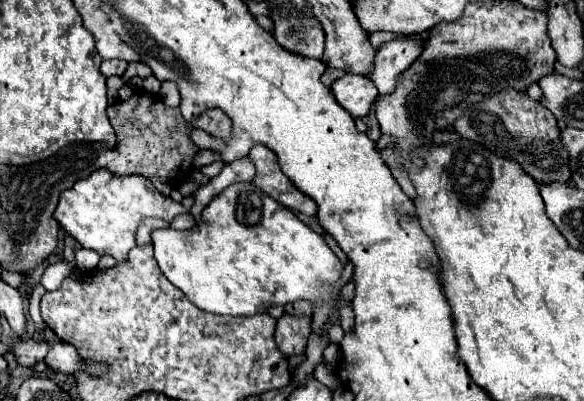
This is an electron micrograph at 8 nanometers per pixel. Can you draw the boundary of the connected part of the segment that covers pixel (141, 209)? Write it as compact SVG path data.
M107 168L89 174L85 180L77 180L73 188L65 190L59 198L55 220L71 234L83 248L95 250L99 256L111 254L117 262L127 258L129 248L135 244L135 230L139 222L147 216L157 216L171 222L175 216L185 212L185 208L171 200L169 196L161 196L151 180L143 176L113 176Z

